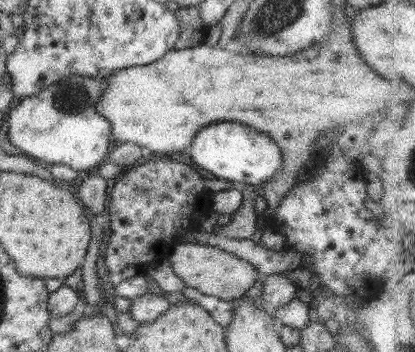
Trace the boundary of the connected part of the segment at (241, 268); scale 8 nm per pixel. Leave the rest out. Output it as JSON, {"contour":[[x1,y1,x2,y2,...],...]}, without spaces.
{"contour":[[177,242,168,255,173,271,186,286,196,288,201,294,215,296,221,300,235,300,241,298,257,278,260,272,249,262,241,260,237,255,219,249,213,245,201,244,199,242]]}

